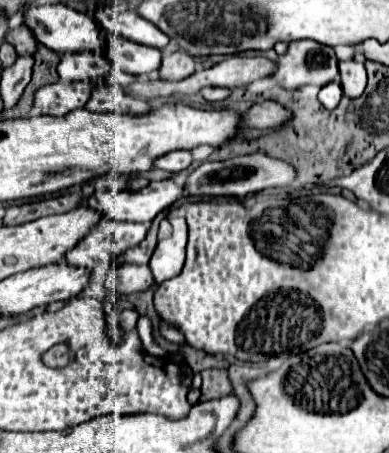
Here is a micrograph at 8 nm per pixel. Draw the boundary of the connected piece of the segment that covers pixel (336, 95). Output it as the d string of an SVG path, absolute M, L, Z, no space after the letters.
M338 80L322 86L322 90L320 90L320 94L318 94L318 100L320 100L328 110L336 108L338 102L340 102L340 98L342 98L342 86L340 86Z

